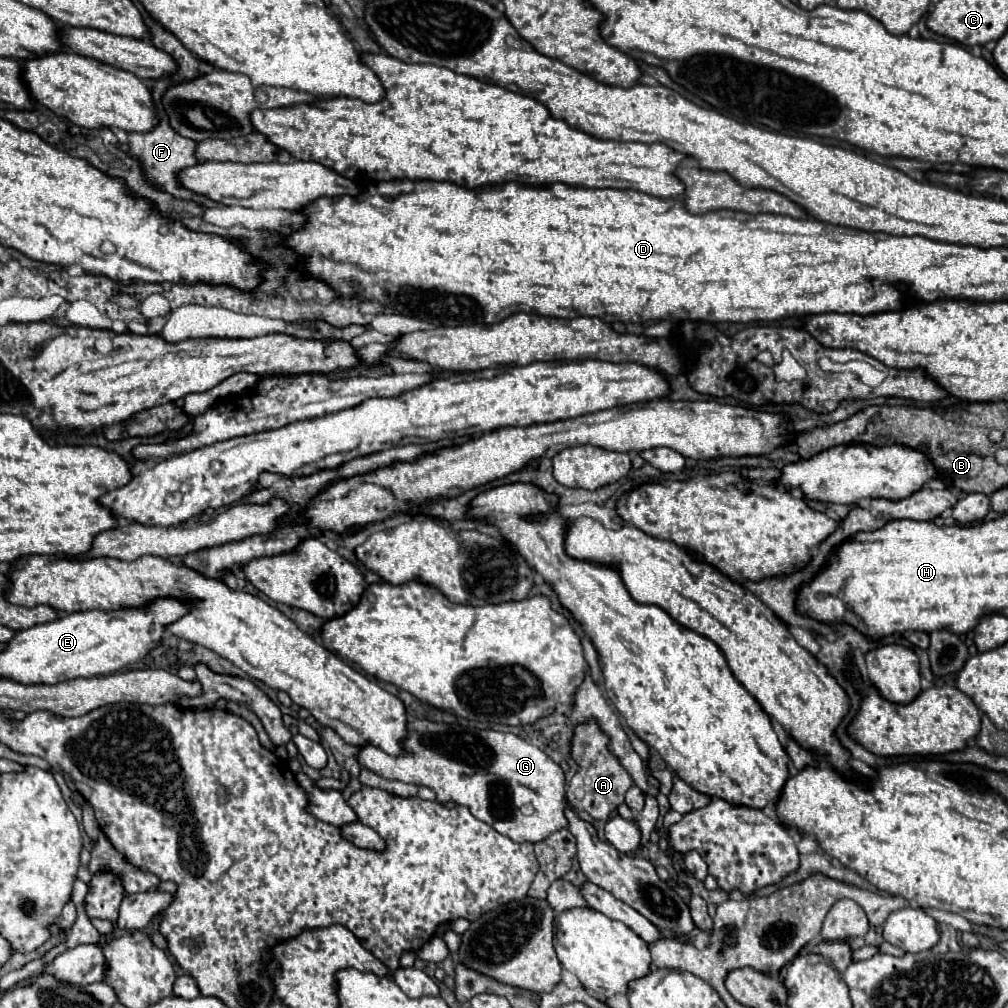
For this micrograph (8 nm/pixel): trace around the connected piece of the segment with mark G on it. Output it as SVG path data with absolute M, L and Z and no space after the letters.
M409 720L407 734L403 740L401 756L389 756L381 748L373 744L365 744L357 752L357 760L361 768L375 772L387 780L399 780L415 786L427 786L437 794L439 804L455 802L463 804L471 810L475 818L493 826L499 834L511 838L513 842L541 842L553 832L567 826L567 818L563 808L569 806L565 800L565 776L563 770L537 746L517 738L509 732L495 730L467 730L457 724L437 724L431 720Z

